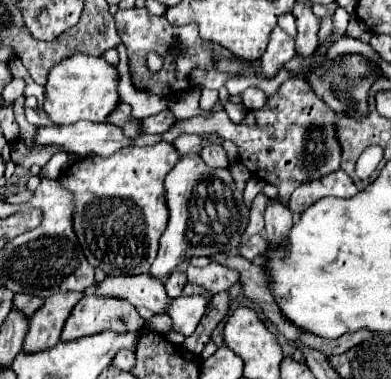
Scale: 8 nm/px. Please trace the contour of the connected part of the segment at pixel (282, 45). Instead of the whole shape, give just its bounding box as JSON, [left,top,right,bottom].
[260,27,294,79]

